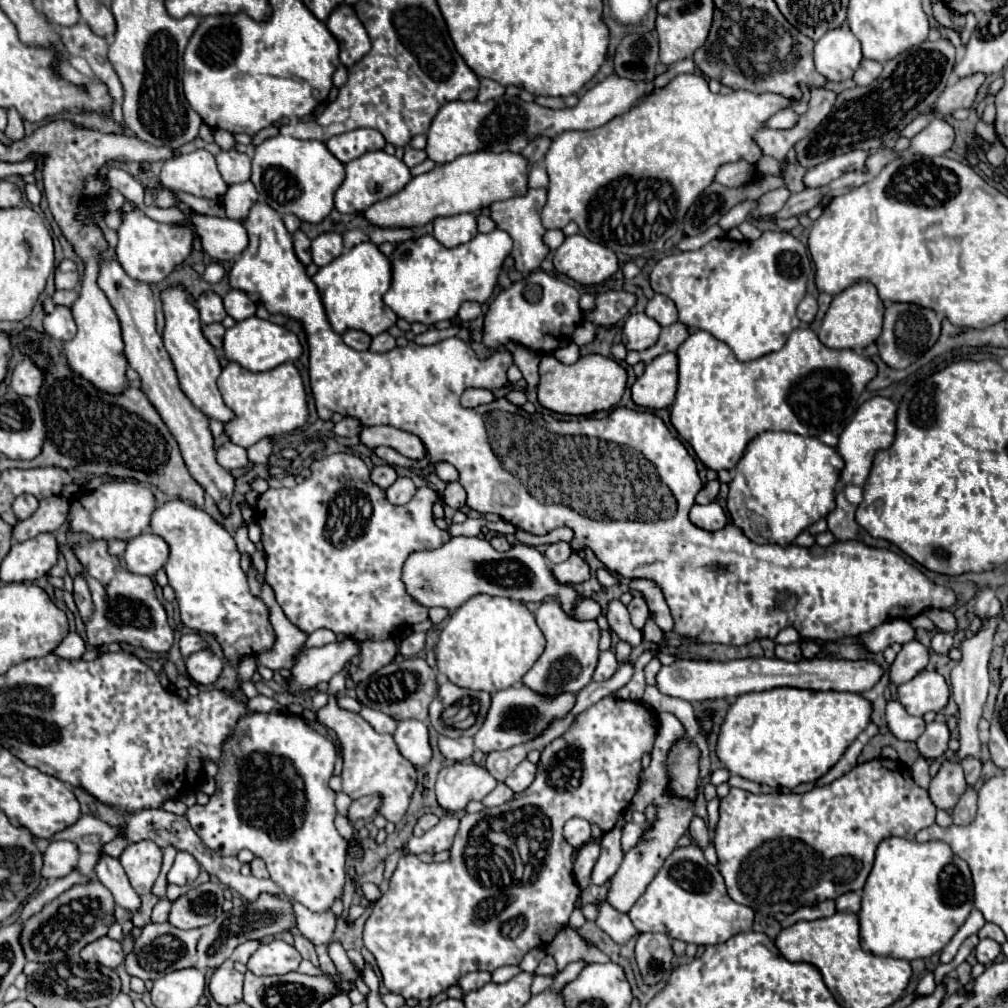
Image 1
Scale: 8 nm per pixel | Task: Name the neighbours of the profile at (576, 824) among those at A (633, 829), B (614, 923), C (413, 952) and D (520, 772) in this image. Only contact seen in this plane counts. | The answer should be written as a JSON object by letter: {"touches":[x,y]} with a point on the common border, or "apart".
{"A":"apart","B":"apart","C":{"touches":[564,826]},"D":"apart"}

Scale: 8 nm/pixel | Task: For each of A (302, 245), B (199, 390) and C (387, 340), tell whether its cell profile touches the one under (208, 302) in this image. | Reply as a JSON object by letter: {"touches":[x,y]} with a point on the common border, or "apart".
{"A":"apart","B":{"touches":[198,312]},"C":"apart"}

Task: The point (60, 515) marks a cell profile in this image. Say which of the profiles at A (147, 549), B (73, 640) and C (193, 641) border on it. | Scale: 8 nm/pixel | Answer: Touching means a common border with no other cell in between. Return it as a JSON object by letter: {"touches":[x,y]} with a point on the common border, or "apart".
{"A":"apart","B":"apart","C":"apart"}

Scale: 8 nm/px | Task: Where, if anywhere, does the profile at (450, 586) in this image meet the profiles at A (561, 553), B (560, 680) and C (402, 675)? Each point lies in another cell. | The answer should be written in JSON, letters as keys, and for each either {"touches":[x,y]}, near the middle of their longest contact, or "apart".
{"A":{"touches":[546,558]},"B":{"touches":[565,609]},"C":"apart"}

